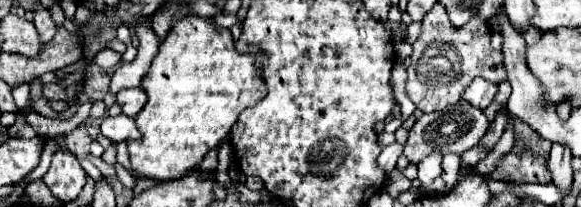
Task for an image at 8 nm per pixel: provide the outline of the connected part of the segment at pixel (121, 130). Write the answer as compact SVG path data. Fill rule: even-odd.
M107 115L103 121L101 121L101 133L111 139L113 143L119 143L119 141L127 141L127 139L139 139L139 129L135 127L135 121L127 115L119 115L119 117L111 117Z

